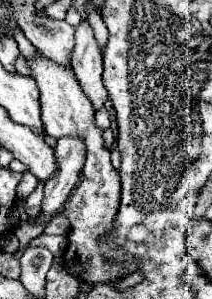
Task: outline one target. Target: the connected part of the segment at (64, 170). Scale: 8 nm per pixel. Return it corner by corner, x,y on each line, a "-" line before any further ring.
79,137
57,139
55,159
57,159
57,171
45,183
45,197
41,209
45,217
59,213
57,209
65,205
69,193
75,189
85,163
85,141

